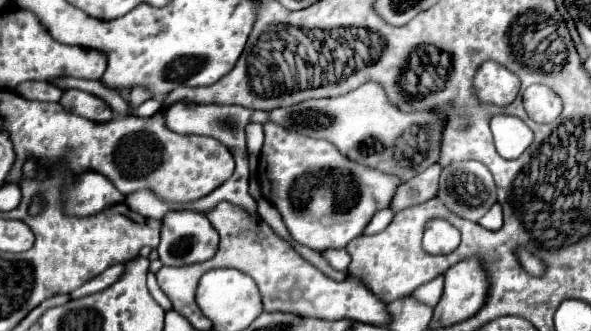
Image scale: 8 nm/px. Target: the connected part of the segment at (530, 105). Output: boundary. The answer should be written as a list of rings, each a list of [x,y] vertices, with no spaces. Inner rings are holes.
[[[530,86],[524,90],[522,98],[524,98],[524,108],[534,122],[550,124],[562,112],[560,96],[548,86]]]

